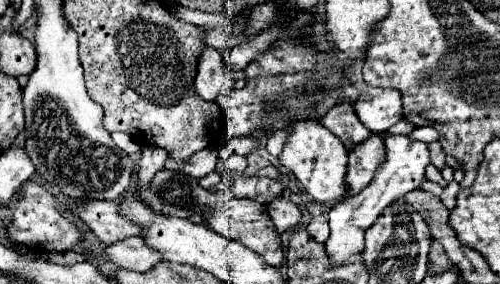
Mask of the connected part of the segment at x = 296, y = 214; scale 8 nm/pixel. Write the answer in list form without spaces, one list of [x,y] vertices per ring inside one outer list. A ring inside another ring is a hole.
[[[279,197],[275,199],[275,203],[267,205],[267,211],[275,223],[275,229],[279,233],[285,233],[289,229],[295,229],[301,221],[301,209],[297,205],[293,205],[291,201]]]

